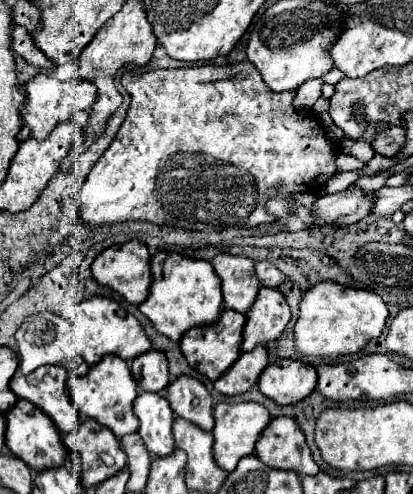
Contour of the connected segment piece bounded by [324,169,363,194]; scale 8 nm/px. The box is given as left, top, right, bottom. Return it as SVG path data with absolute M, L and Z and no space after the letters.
M363 169L342 173L338 172L326 183L324 191L326 194L343 191L361 177L363 177Z

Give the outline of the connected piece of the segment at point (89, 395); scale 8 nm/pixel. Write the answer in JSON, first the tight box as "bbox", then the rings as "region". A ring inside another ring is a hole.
{"bbox":[68,356,138,438],"region":[[[104,356],[100,364],[90,366],[86,376],[68,376],[68,392],[72,398],[72,404],[86,416],[94,418],[102,426],[110,428],[114,436],[122,438],[124,434],[132,434],[138,430],[138,418],[134,416],[132,402],[136,398],[136,382],[132,378],[132,372],[124,360],[118,356]]]}

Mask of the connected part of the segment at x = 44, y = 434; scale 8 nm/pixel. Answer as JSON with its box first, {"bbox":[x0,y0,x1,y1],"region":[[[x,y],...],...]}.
{"bbox":[6,400,68,470],"region":[[[18,400],[6,414],[6,446],[14,456],[24,460],[32,470],[64,466],[68,454],[68,448],[64,448],[64,442],[54,422],[28,400]]]}

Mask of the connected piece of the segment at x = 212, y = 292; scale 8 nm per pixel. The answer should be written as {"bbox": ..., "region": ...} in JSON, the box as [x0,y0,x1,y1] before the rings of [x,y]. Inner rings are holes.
{"bbox":[138,250,222,342],"region":[[[160,250],[150,260],[152,266],[152,286],[148,298],[138,306],[142,314],[150,318],[154,328],[178,342],[178,338],[192,326],[212,324],[222,312],[222,290],[220,278],[214,274],[214,268],[208,260],[192,260],[176,252]]]}

